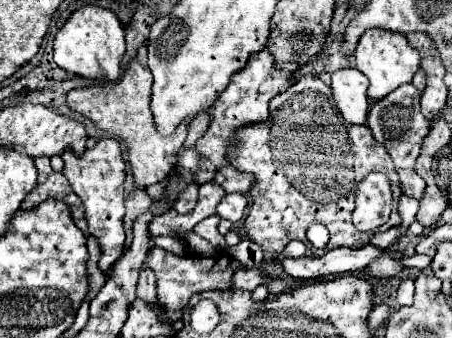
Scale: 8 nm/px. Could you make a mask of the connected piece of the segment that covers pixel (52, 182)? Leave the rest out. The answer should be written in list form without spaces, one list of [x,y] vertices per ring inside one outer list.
[[[49,174],[49,178],[45,180],[45,184],[39,184],[33,188],[33,192],[23,200],[21,208],[23,210],[31,210],[35,208],[37,204],[41,204],[43,200],[49,200],[49,198],[55,198],[55,200],[61,200],[65,204],[69,204],[69,210],[71,210],[71,218],[75,222],[75,226],[81,230],[81,232],[87,232],[87,222],[85,222],[85,216],[83,216],[83,206],[81,206],[81,198],[71,190],[67,178],[63,178],[63,174]]]

